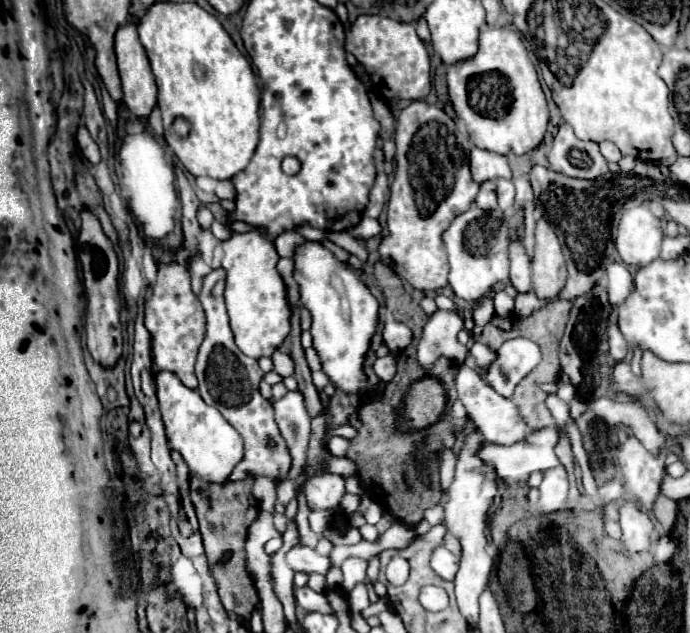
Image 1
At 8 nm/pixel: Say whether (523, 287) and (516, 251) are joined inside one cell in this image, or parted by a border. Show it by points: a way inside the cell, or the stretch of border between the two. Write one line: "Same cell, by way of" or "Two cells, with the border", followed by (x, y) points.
Same cell, by way of (520, 269)

